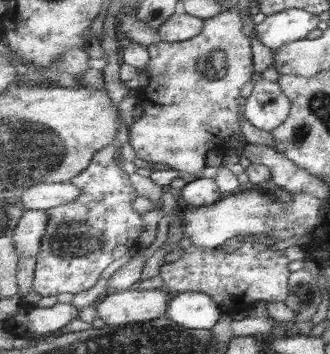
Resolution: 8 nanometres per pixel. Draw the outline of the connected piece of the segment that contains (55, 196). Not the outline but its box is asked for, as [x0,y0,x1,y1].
[21,181,82,210]

